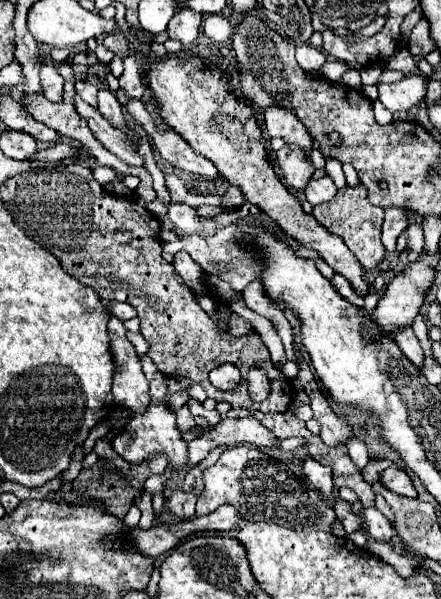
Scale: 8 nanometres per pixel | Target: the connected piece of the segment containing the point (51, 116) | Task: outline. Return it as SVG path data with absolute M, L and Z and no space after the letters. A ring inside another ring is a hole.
M74 61L62 63L58 67L58 71L66 79L66 93L64 93L62 103L52 103L48 99L44 99L42 95L34 95L32 99L22 97L22 103L28 105L28 109L36 121L48 125L50 129L58 131L60 135L64 135L72 141L84 143L84 147L88 147L88 123L74 107L74 97L76 97Z

